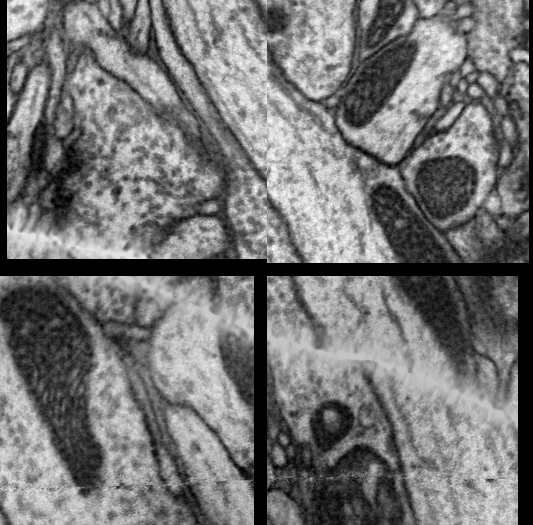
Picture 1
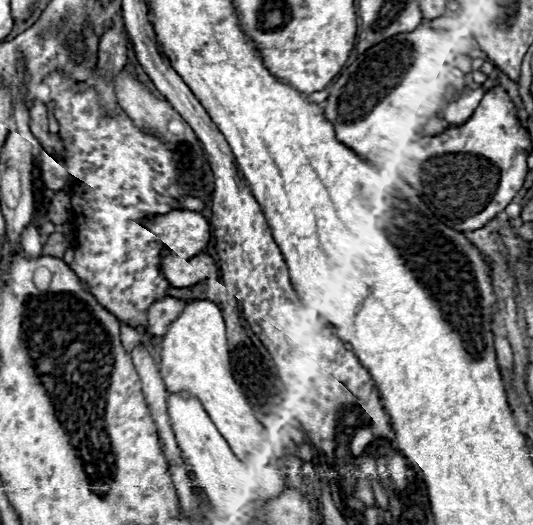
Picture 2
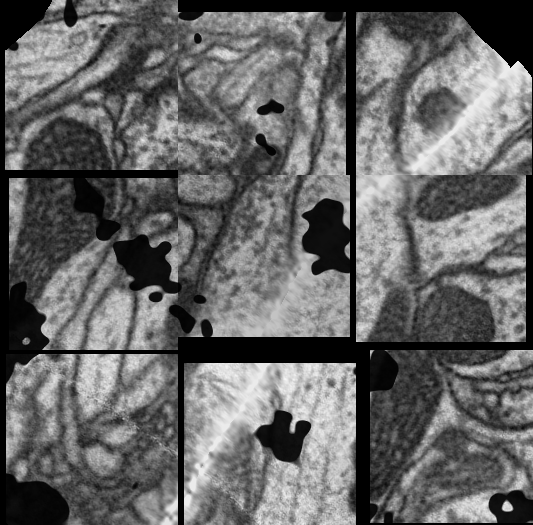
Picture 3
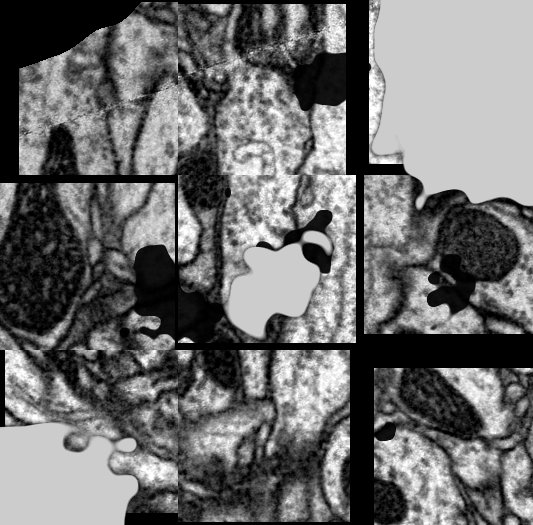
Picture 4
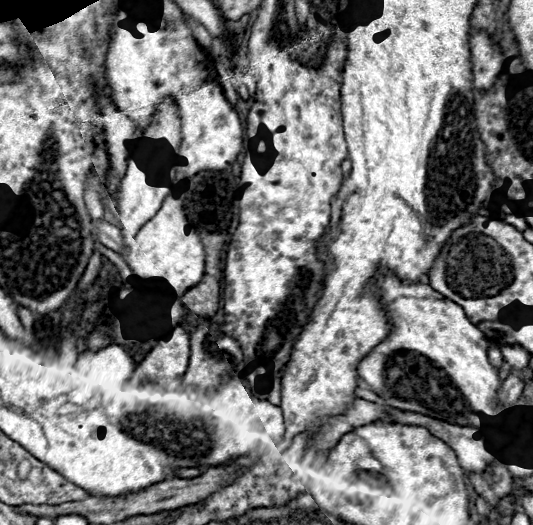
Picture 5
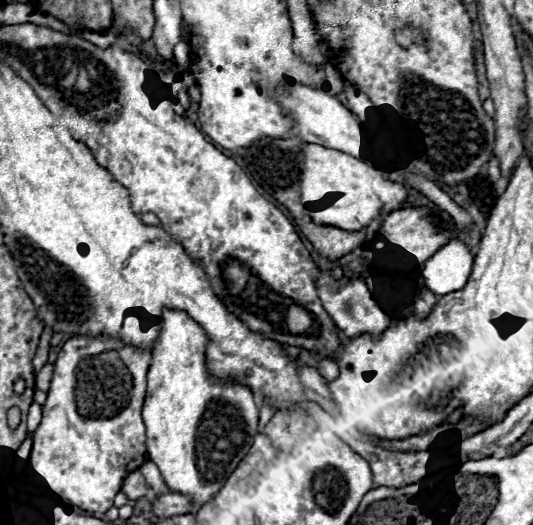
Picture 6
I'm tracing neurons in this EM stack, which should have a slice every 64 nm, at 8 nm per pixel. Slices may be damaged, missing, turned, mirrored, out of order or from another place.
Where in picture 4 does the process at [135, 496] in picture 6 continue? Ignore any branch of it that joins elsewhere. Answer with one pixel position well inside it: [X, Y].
[508, 329]

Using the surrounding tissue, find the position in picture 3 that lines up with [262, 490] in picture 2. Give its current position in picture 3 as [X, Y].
[110, 434]

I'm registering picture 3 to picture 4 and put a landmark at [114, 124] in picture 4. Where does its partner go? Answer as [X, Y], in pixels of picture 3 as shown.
[54, 344]

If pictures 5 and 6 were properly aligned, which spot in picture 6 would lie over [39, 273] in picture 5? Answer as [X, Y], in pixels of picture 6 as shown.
[458, 153]

